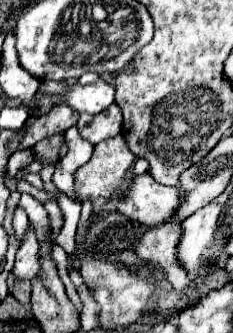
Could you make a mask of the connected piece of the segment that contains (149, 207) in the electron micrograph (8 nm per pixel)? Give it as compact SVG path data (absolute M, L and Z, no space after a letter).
M146 172L134 176L128 192L118 200L116 212L132 222L158 226L172 216L178 204L178 186L162 186Z

